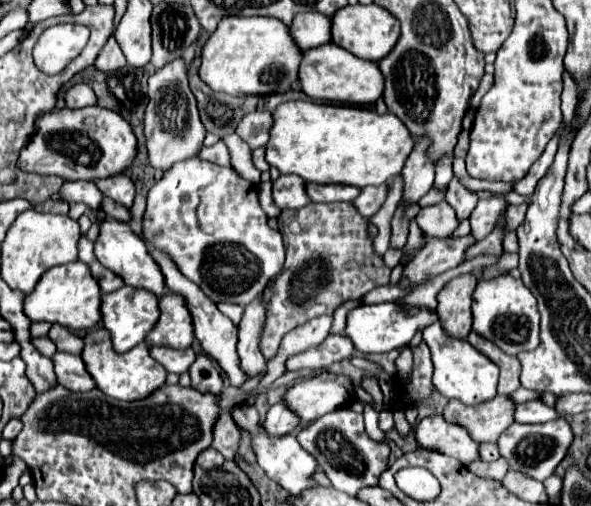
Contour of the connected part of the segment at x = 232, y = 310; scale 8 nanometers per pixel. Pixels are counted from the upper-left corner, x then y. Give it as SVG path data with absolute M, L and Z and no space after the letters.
M219 303L219 311L221 311L223 315L227 315L235 325L239 325L241 315L243 315L243 307L239 307L239 305L229 305L229 303Z

